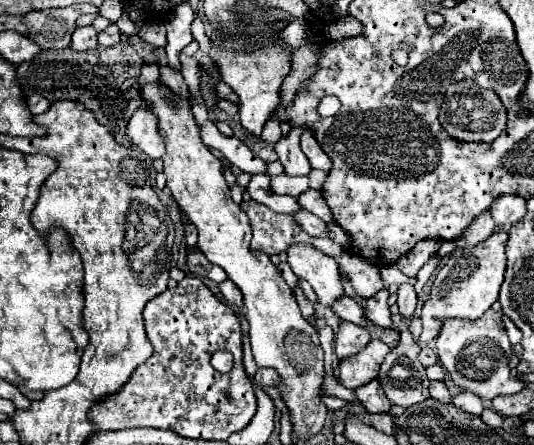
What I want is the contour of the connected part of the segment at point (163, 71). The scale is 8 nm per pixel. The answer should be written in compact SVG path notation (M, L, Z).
M156 48L156 64L158 64L158 70L160 70L160 82L164 82L170 90L174 90L174 92L178 92L178 94L182 94L190 100L188 88L186 88L184 78L182 78L182 72L168 64L164 48Z

